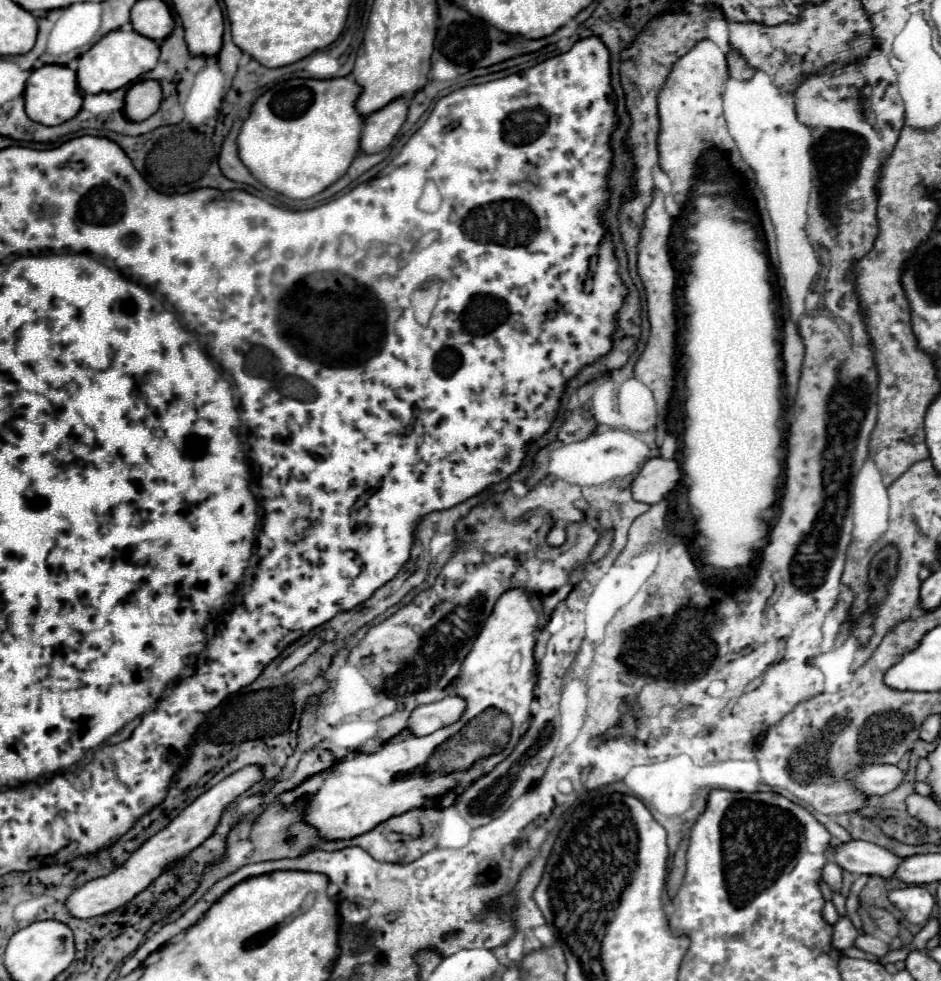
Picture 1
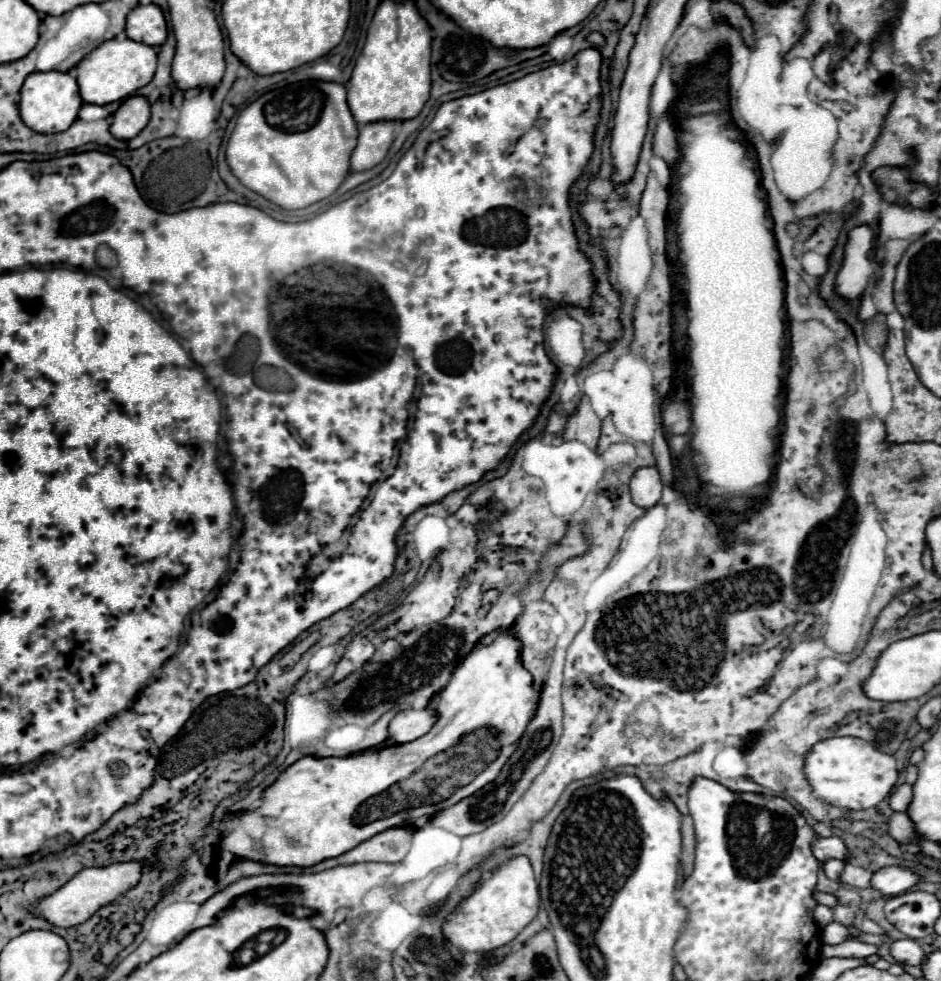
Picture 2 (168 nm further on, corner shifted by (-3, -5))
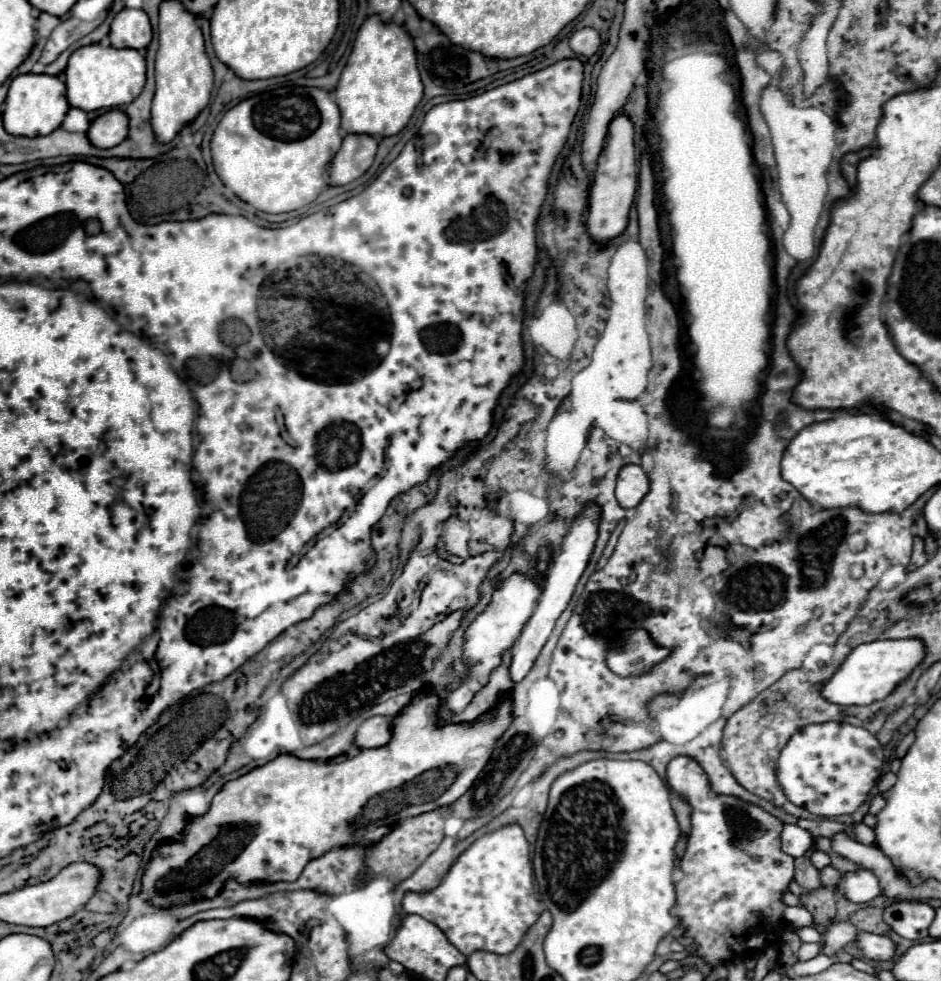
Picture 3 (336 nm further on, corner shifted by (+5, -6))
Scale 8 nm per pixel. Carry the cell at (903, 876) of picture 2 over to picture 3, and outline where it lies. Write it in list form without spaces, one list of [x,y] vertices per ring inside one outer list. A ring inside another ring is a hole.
[[[867,869],[845,873],[845,879],[839,885],[839,889],[853,903],[869,903],[871,899],[881,895],[879,877],[875,877],[875,873],[871,873]]]

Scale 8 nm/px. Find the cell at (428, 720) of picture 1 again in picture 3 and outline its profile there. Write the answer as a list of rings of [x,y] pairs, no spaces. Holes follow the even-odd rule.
[[[369,717],[357,731],[355,737],[355,745],[357,747],[379,747],[379,745],[387,745],[387,741],[391,741],[391,721],[395,721],[393,717]]]

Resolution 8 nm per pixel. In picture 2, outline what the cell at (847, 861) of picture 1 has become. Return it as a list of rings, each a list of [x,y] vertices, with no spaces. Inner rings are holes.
[[[817,836],[811,842],[811,850],[813,850],[813,856],[817,860],[821,860],[821,862],[825,862],[829,858],[839,858],[839,860],[845,860],[847,858],[847,846],[837,836],[829,836],[829,838]]]

